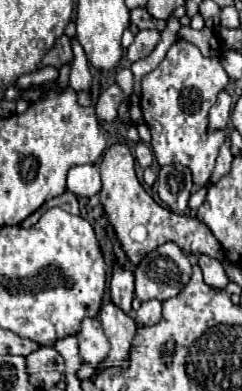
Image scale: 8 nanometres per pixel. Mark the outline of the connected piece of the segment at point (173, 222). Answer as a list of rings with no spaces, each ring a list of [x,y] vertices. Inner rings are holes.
[[[114,144],[104,152],[102,164],[100,164],[100,176],[102,176],[100,204],[104,206],[104,210],[108,214],[108,220],[114,226],[116,236],[118,236],[124,252],[128,254],[128,258],[134,264],[138,264],[148,252],[152,252],[154,248],[158,248],[158,246],[162,246],[166,242],[178,244],[178,248],[182,248],[186,254],[194,254],[194,256],[208,254],[208,256],[214,256],[218,260],[224,258],[224,250],[222,250],[220,242],[214,238],[214,234],[210,232],[210,228],[206,224],[202,224],[198,218],[180,216],[180,214],[176,214],[172,210],[166,210],[166,208],[158,206],[152,200],[152,196],[144,192],[142,184],[136,178],[134,158],[132,158],[130,148],[126,144]],[[138,224],[142,224],[142,226],[134,228]],[[147,232],[148,236],[146,236],[144,242],[136,242]]]

